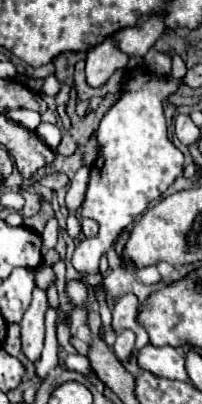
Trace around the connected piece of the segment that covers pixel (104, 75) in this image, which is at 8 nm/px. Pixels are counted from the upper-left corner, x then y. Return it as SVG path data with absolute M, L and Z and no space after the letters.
M112 38L104 40L96 48L92 48L86 56L86 80L92 88L100 88L108 82L108 78L128 66L128 56L116 48Z

